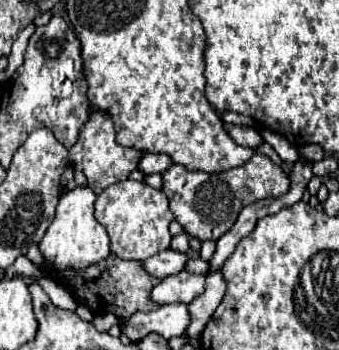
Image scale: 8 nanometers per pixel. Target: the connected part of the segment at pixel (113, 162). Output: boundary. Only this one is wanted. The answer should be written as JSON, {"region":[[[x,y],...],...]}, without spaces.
{"region":[[[90,113],[88,123],[80,131],[80,139],[70,149],[72,167],[80,169],[86,175],[88,187],[94,193],[102,193],[112,183],[128,179],[128,175],[136,169],[140,157],[142,157],[140,151],[130,149],[130,147],[122,147],[122,145],[116,143],[116,131],[114,131],[112,119],[106,113]]]}

